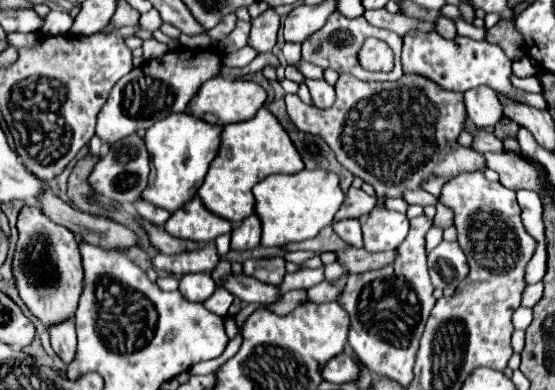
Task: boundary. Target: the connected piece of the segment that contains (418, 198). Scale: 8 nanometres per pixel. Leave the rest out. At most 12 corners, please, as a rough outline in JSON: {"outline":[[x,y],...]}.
{"outline":[[422,189],[405,191],[403,199],[408,204],[436,205],[433,195]]}

